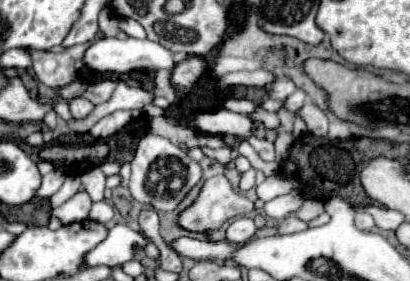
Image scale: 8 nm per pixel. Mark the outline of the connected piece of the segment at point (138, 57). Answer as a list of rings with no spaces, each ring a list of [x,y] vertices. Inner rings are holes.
[[[97,39],[83,55],[85,67],[99,73],[129,73],[135,69],[173,69],[173,53],[149,39]]]

